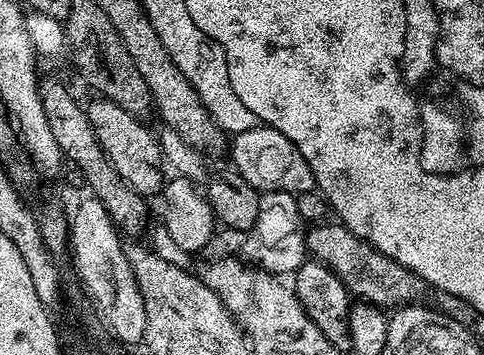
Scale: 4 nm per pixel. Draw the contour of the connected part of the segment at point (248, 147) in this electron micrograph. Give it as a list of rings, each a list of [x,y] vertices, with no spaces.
[[[263,124],[249,131],[236,133],[232,139],[232,169],[243,176],[243,180],[251,184],[258,193],[281,191],[297,196],[312,193],[316,189],[309,163],[303,158],[299,148],[277,129]]]

